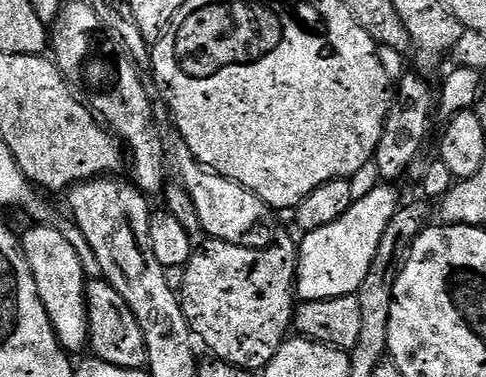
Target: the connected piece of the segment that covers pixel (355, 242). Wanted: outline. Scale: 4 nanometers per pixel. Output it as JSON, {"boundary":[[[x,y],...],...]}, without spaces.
{"boundary":[[[378,186],[374,188],[371,193],[367,193],[360,200],[354,201],[349,206],[349,210],[345,210],[345,214],[341,214],[341,218],[337,218],[337,222],[332,222],[330,226],[321,226],[321,230],[313,230],[302,237],[303,241],[297,244],[297,275],[295,278],[295,290],[300,301],[332,300],[333,298],[341,298],[342,296],[354,296],[358,293],[361,282],[365,282],[365,274],[369,274],[369,266],[373,262],[373,258],[377,258],[377,246],[381,246],[381,237],[385,234],[385,226],[389,226],[393,214],[401,207],[399,192],[395,188],[398,187]]]}

